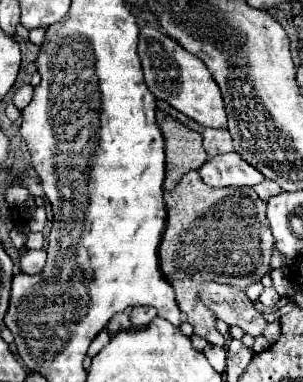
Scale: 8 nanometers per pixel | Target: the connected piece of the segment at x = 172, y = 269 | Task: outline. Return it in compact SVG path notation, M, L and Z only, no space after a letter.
M189 171L187 177L179 181L177 189L165 191L165 205L167 205L167 227L159 245L161 271L175 289L177 305L185 313L185 319L193 325L195 335L203 337L209 345L223 347L225 337L215 327L217 317L211 309L203 305L199 291L207 283L221 283L245 291L249 285L261 283L261 279L271 271L271 253L275 247L275 239L267 225L265 203L257 197L253 189L213 189L201 181L197 171Z

